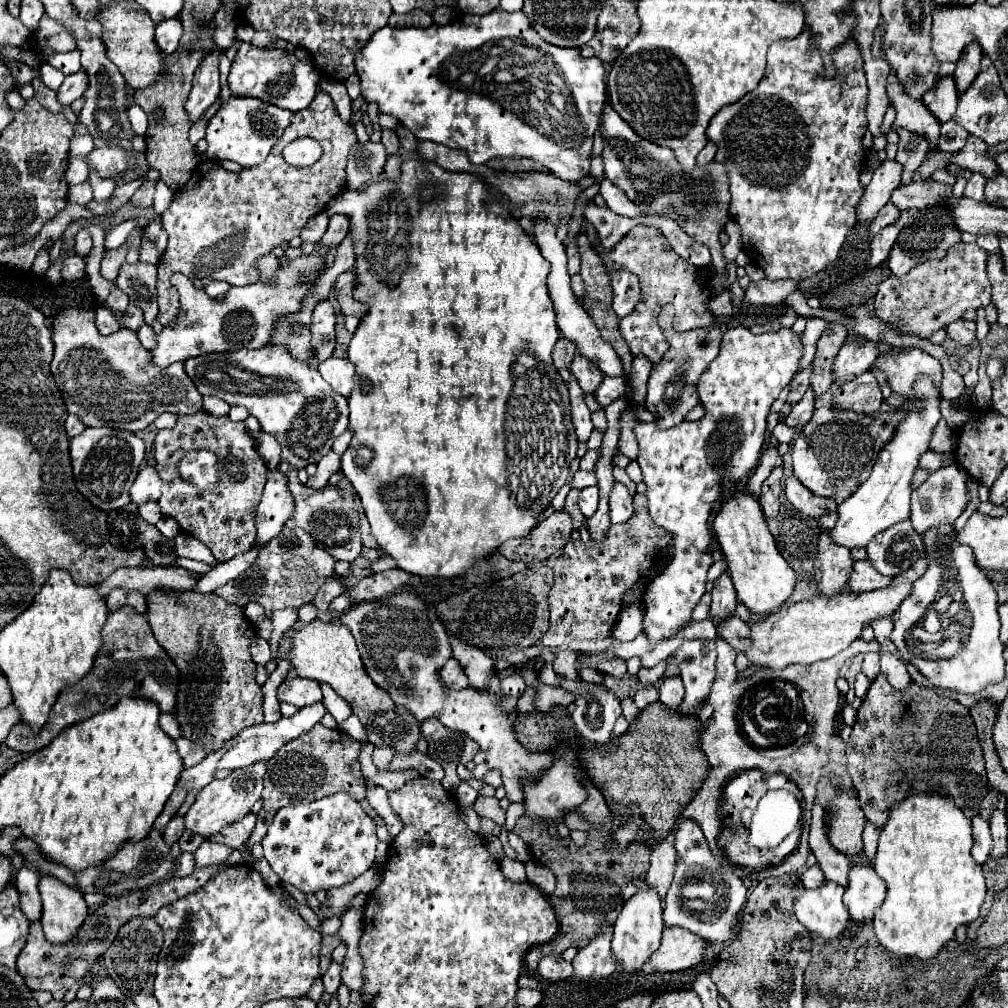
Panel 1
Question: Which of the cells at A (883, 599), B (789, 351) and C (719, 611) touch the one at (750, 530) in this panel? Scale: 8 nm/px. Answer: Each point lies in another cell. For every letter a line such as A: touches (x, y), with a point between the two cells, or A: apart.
A: touches (771, 612)
B: touches (710, 523)
C: touches (733, 586)

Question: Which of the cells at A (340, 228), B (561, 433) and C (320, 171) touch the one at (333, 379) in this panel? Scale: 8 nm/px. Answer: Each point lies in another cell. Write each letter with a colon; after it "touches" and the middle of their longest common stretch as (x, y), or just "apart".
A: apart
B: touches (353, 375)
C: apart

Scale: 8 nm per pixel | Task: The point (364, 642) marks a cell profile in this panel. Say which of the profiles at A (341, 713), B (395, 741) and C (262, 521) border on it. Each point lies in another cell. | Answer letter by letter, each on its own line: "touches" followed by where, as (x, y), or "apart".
A: apart
B: touches (371, 677)
C: apart

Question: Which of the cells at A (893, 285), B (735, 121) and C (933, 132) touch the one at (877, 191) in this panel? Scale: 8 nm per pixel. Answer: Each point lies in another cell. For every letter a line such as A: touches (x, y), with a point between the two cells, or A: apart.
A: apart
B: touches (856, 205)
C: apart

